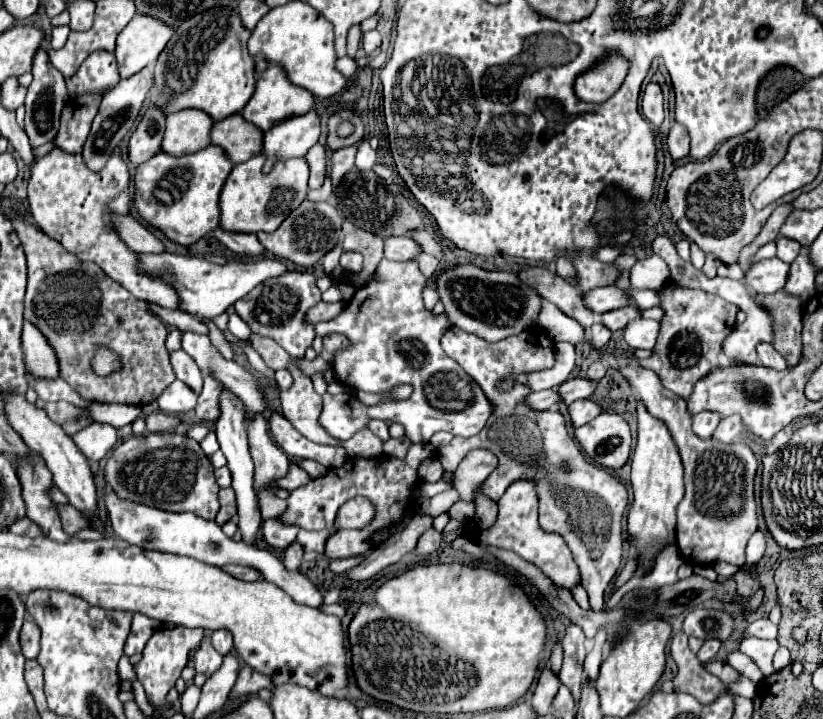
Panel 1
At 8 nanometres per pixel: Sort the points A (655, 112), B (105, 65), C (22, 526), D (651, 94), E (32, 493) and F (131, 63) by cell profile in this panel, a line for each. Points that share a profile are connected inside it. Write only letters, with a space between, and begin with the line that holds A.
A D
B
C
E
F

